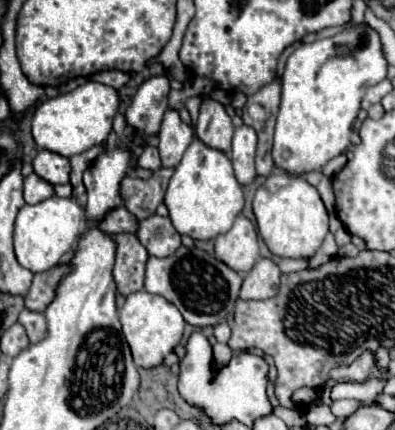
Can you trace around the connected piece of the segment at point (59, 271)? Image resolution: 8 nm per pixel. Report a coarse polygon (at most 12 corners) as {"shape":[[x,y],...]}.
{"shape":[[69,268],[35,274],[25,306],[43,312]]}

